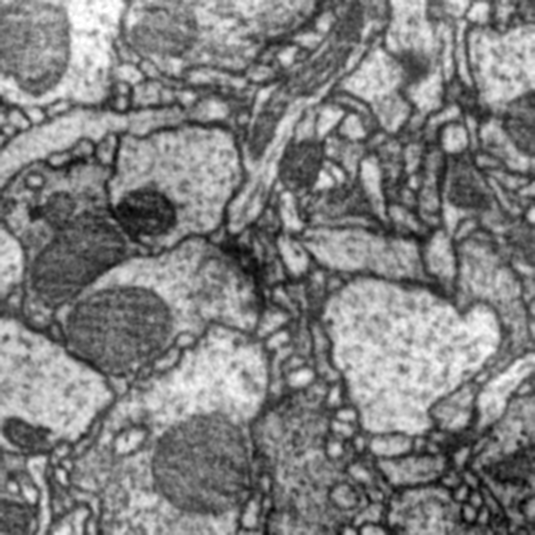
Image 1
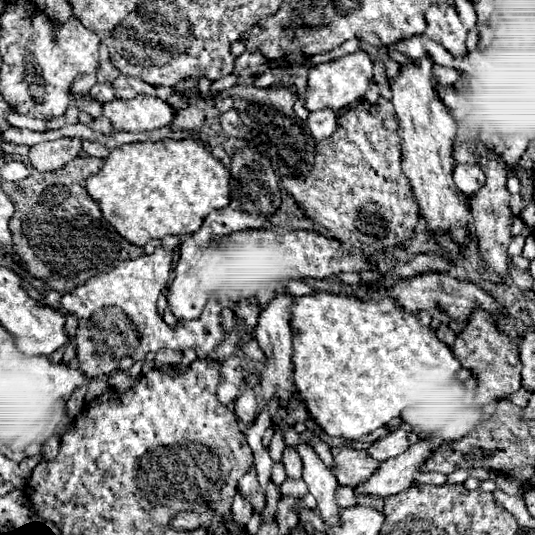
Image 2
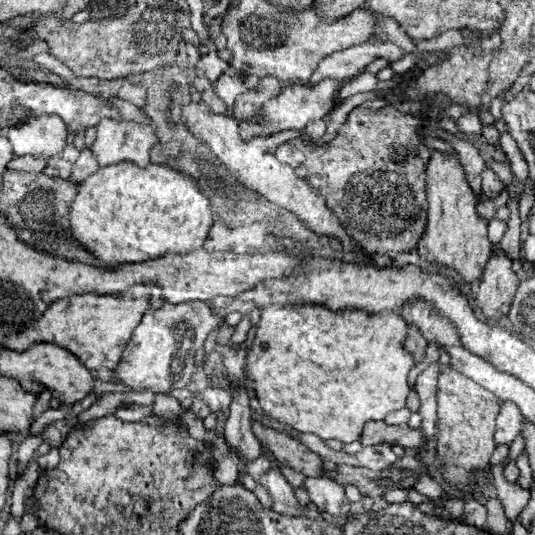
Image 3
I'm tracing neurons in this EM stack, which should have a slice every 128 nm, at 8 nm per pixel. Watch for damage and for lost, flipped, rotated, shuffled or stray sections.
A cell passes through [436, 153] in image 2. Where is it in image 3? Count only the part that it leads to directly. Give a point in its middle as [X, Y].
[453, 235]

